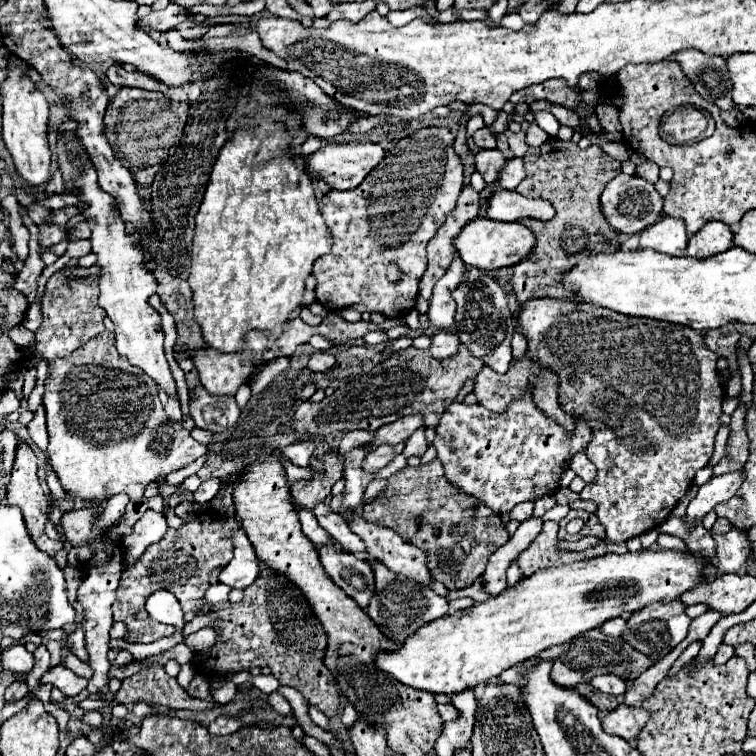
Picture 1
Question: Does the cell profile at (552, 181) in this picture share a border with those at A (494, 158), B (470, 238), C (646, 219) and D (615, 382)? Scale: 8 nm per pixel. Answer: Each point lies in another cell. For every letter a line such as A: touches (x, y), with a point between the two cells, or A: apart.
A: apart
B: touches (534, 245)
C: touches (601, 208)
D: touches (546, 297)

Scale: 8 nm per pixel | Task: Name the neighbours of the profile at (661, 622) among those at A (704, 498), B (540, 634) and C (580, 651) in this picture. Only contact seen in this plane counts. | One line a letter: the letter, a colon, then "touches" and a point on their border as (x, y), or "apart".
A: apart
B: touches (652, 603)
C: touches (637, 648)

